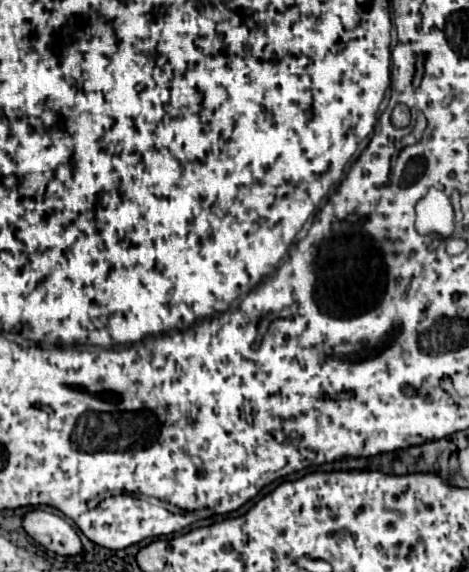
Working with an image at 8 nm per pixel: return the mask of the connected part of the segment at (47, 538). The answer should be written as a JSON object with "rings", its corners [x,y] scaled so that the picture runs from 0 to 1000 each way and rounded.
{"rings":[[[68,892],[51,902],[51,927],[94,958],[128,972],[162,972],[175,965],[175,948],[166,930],[128,902]]]}

